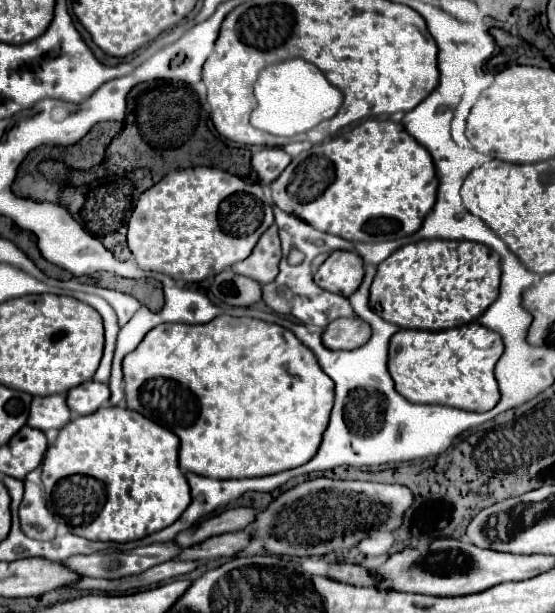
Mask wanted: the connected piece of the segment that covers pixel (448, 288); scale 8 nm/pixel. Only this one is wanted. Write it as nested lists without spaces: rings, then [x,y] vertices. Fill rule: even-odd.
[[[423,239],[409,243],[389,255],[377,265],[377,275],[371,285],[371,309],[389,323],[403,329],[451,329],[479,319],[487,307],[499,297],[501,263],[499,255],[487,245],[473,241],[443,241],[443,239]]]

